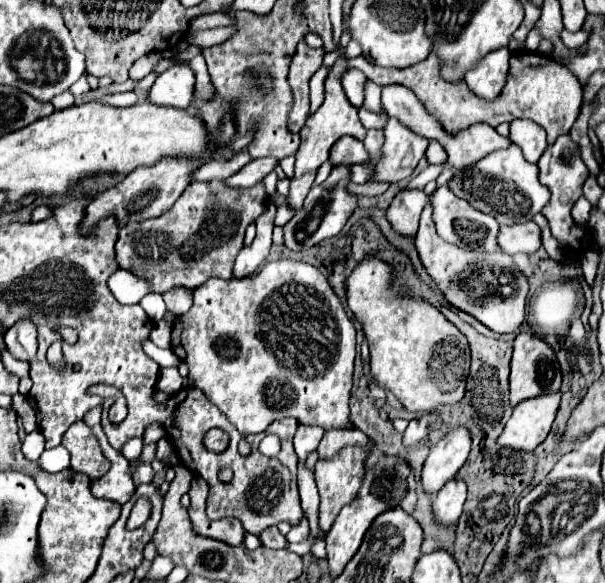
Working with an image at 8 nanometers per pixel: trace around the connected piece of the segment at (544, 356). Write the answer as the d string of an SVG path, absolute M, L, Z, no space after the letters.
M521 332L515 338L515 346L513 346L509 384L511 384L509 402L513 406L517 406L519 402L523 402L527 398L559 392L559 388L561 388L561 370L559 370L559 364L557 364L557 358L555 358L555 352L551 350L551 346L547 342L543 342L539 336L531 334L531 332Z

